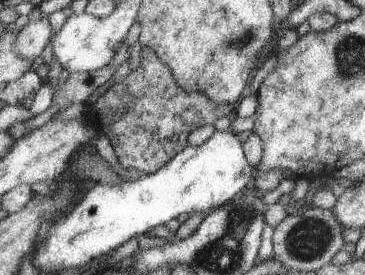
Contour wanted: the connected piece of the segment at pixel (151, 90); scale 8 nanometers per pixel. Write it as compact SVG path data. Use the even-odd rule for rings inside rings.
M149 46L141 49L140 58L139 67L121 82L111 85L87 108L87 112L101 120L103 132L123 168L135 168L142 174L150 175L187 148L187 136L195 128L215 124L219 118L233 114L236 104L219 104L203 93L187 92L175 80L171 68ZM119 112L125 114L111 124L111 114L117 116Z

